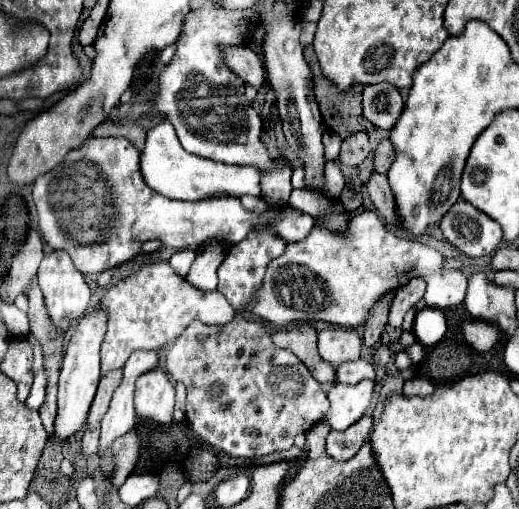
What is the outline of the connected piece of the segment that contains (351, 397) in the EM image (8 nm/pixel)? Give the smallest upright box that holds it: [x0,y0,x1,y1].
[324,380,376,430]

